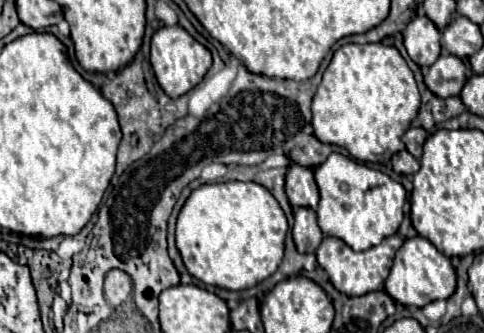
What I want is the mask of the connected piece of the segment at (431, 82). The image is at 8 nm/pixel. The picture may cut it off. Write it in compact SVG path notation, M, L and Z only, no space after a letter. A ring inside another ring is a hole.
M441 55L425 73L425 85L437 97L459 95L465 85L465 65L455 55Z

